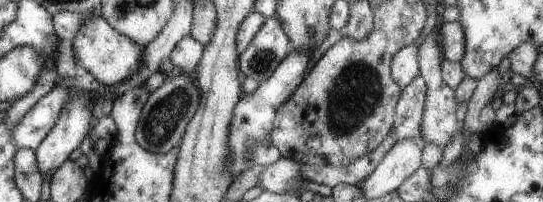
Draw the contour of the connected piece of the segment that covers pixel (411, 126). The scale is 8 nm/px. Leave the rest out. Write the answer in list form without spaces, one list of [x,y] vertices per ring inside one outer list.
[[[416,75],[408,85],[401,88],[401,96],[396,106],[393,127],[390,127],[388,139],[392,137],[394,143],[402,139],[412,139],[418,147],[425,144],[422,135],[418,135],[418,123],[422,117],[424,107],[424,79]]]

